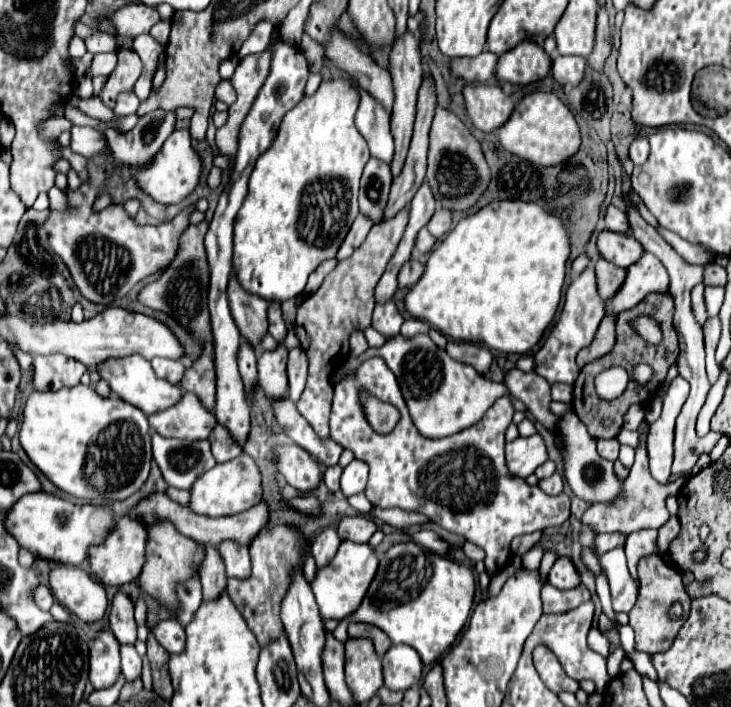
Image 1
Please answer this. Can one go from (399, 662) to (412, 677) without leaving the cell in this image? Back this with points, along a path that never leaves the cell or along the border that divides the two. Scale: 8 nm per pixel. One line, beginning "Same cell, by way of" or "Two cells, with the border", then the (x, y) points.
Same cell, by way of (412, 665)

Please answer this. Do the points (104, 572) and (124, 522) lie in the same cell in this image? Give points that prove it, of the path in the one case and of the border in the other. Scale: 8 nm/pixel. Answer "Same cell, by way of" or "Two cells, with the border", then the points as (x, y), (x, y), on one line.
Same cell, by way of (122, 554)

